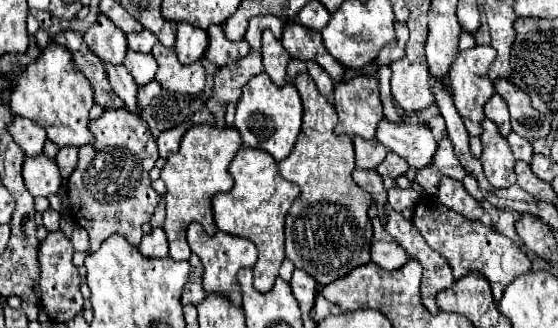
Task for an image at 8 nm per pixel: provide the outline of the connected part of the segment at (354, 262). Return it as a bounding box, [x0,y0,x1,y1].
[278,73,372,287]

